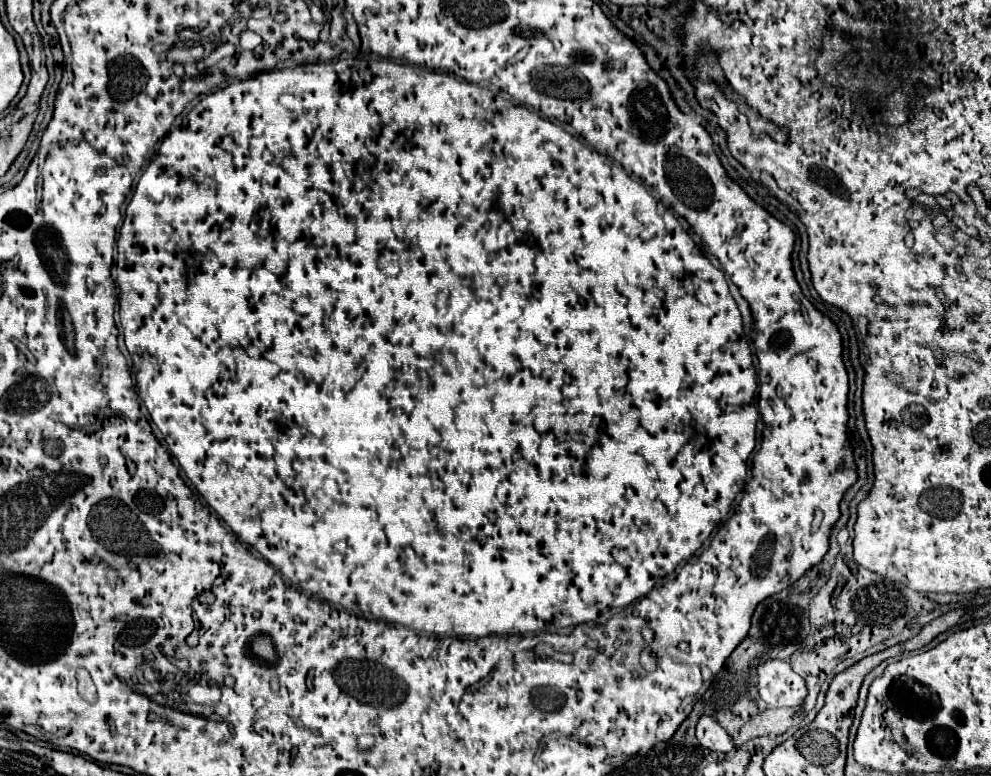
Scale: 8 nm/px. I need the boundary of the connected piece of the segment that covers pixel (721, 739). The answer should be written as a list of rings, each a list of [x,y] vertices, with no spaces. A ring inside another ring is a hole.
[[[713,716],[699,718],[697,740],[703,748],[709,748],[717,754],[727,754],[733,750],[733,744],[729,742],[729,734],[723,730],[723,726],[717,720],[713,720]]]

